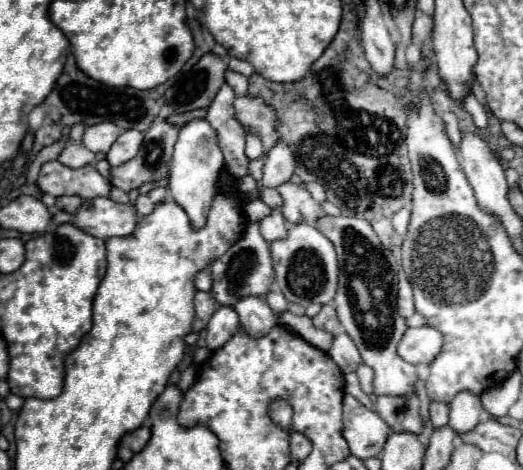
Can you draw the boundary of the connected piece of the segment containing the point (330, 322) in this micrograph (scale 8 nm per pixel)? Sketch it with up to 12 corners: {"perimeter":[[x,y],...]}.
{"perimeter":[[325,304],[317,316],[313,326],[335,332],[339,326],[335,308]]}

